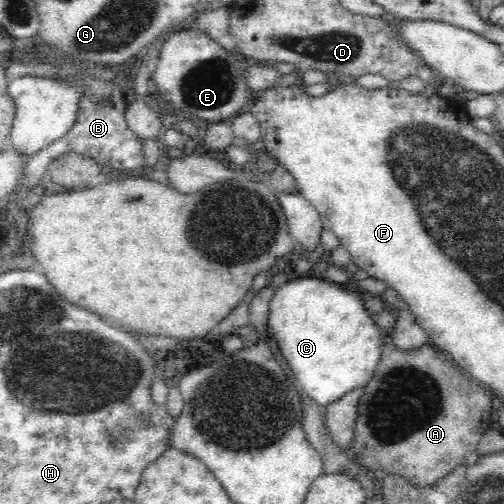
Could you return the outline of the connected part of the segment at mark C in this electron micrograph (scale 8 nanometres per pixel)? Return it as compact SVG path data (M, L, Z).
M308 273L306 278L279 286L270 301L268 324L296 381L320 406L366 386L377 371L383 331L370 318L362 300L342 283L322 282Z

